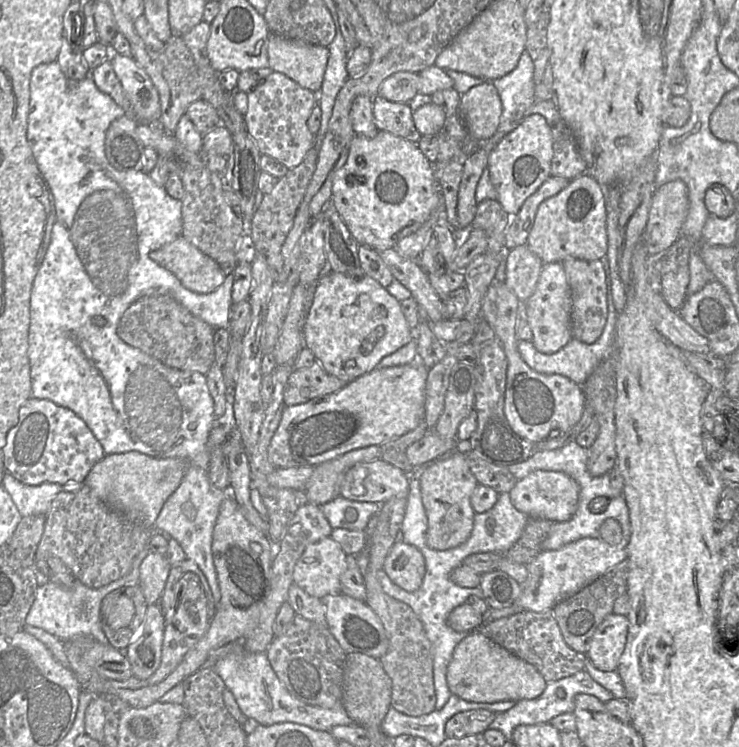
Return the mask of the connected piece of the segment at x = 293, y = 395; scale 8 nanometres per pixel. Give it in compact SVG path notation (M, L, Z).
M315 360L309 368L294 369L285 385L283 400L286 406L304 404L346 385L343 380L328 374Z

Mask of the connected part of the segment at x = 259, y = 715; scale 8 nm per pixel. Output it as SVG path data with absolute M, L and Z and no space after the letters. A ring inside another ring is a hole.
M241 642L233 652L219 659L213 666L223 680L225 687L233 694L240 710L250 724L269 726L277 723L292 722L319 731L328 731L338 725L354 725L343 705L339 709L326 709L306 704L295 698L279 680L266 656L266 653L249 653Z

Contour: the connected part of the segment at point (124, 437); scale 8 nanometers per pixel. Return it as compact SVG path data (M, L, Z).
M55 60L50 63L37 65L30 77L30 103L28 113L27 141L31 148L34 160L45 179L48 188L53 196L56 220L52 228L51 240L44 256L44 259L36 273L33 281L30 298L30 328L29 328L29 347L28 355L31 374L31 397L37 399L47 399L55 404L68 408L78 415L89 427L95 438L99 441L105 455L119 454L129 451L137 451L157 458L178 458L188 462L188 469L178 486L178 488L165 501L155 522L155 530L161 531L166 536L175 539L178 543L177 534L197 531L195 529L196 517L188 518L182 511L182 506L190 503L189 497L198 497L198 488L203 485L213 485L208 476L208 468L211 459L211 452L207 442L211 429L215 425L214 401L207 386L206 375L200 372L184 371L171 368L160 360L131 347L117 334L117 326L123 313L139 297L156 292L167 293L176 299L184 308L197 318L203 320L213 329L225 328L229 330L230 311L234 305L232 303L232 286L234 282L233 274L225 277L224 282L213 292L199 294L185 288L179 279L169 270L157 264L152 258L151 253L158 250L165 244L173 242L182 236L182 201L172 198L164 189L157 185L144 171L122 171L112 166L105 154L105 136L110 123L125 114L109 95L100 91L92 77L89 75L81 80L67 79L62 72L58 62Z

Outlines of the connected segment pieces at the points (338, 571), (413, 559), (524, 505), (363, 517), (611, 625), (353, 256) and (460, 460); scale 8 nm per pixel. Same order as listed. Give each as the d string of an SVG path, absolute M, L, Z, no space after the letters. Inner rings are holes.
M330 536L309 544L293 571L293 583L310 596L322 599L326 595L339 595L341 592L340 577L346 568L347 555L341 546Z
M403 541L393 544L382 569L395 585L407 592L417 591L426 573L425 559L421 551Z
M535 470L518 480L510 491L512 505L529 517L550 521L568 521L578 506L579 486L568 475L559 471Z
M338 496L320 507L333 529L365 531L369 520L379 513L381 506L372 502L352 501Z
M609 614L591 637L587 657L601 671L612 672L618 668L628 635L627 616Z
M328 202L322 210L324 220L324 248L329 270L353 279L361 279L365 272L358 255L359 244L346 224Z
M454 451L433 461L421 471L419 481L428 520L427 545L443 551L466 542L471 535L476 514L471 505L471 498L478 486L475 476L469 469L467 455Z

